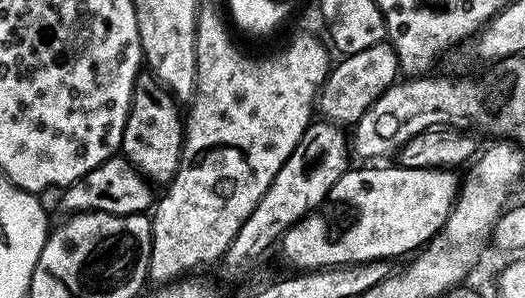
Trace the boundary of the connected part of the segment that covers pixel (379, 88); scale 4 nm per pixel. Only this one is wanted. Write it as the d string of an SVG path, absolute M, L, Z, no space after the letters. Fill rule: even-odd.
M388 40L375 43L363 51L355 51L354 53L342 56L340 60L341 62L338 65L336 62L330 68L329 77L321 84L321 91L317 95L316 108L324 120L336 122L342 127L349 127L365 114L367 107L371 107L371 103L375 103L375 99L379 99L379 95L383 95L383 91L387 91L398 80L399 66L397 64L395 51Z

